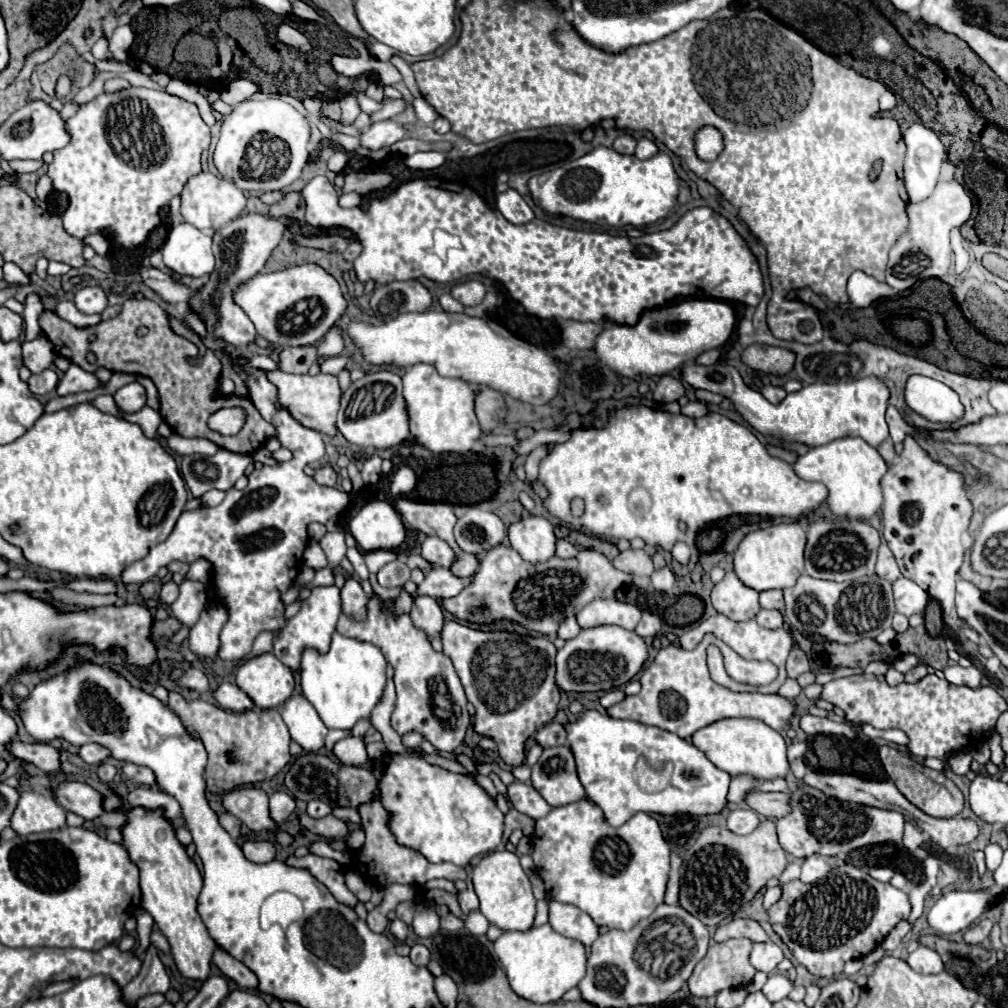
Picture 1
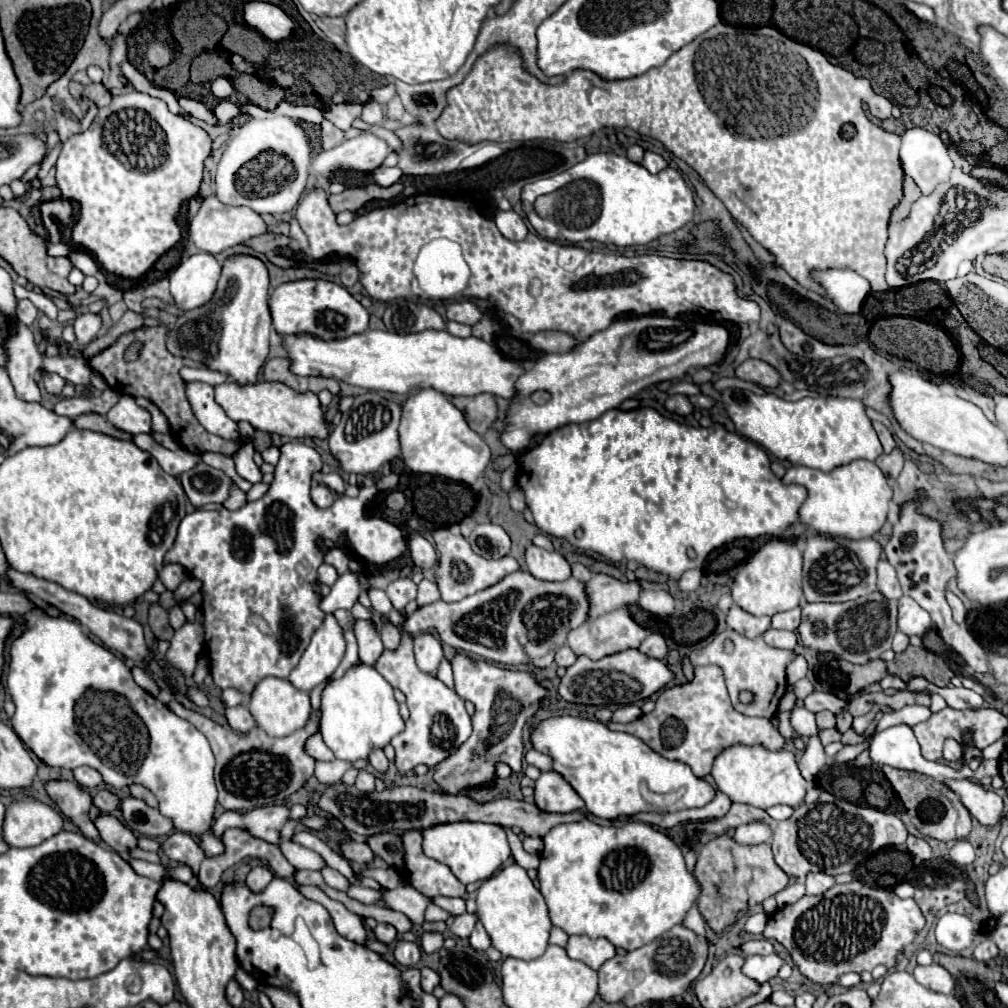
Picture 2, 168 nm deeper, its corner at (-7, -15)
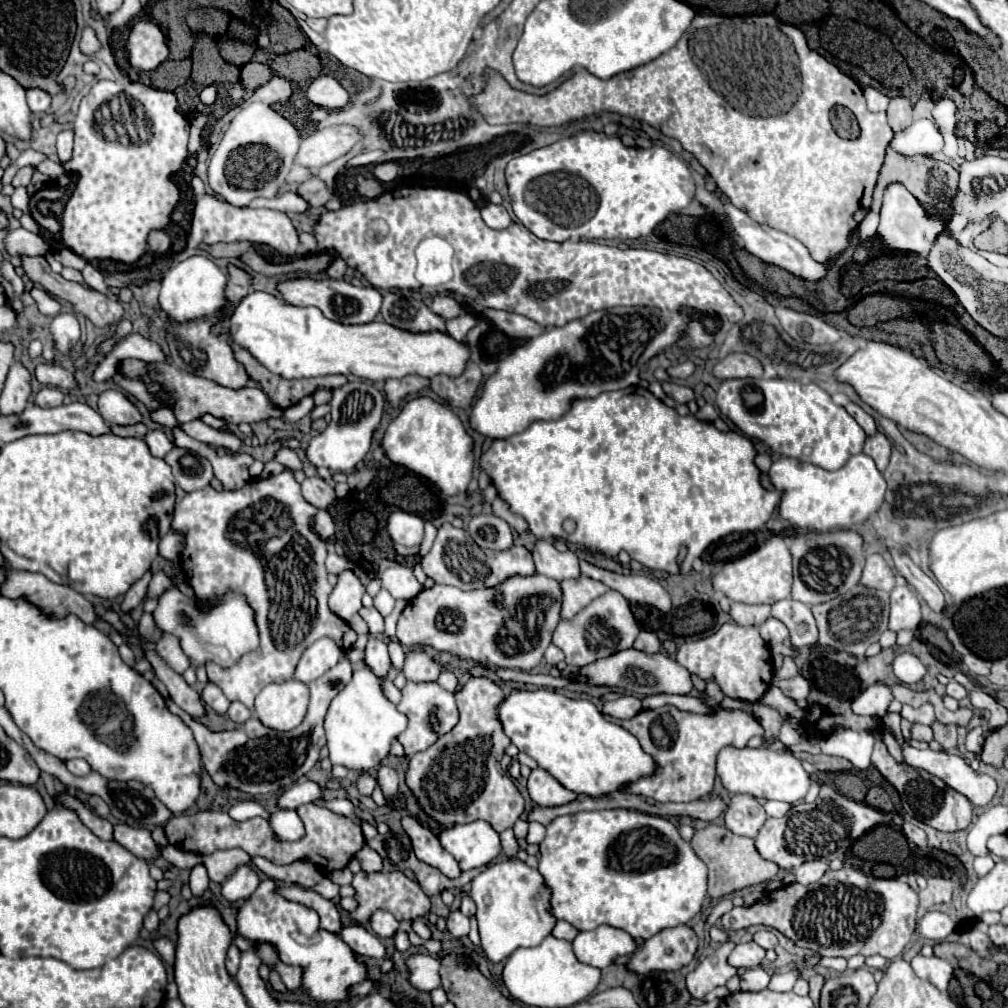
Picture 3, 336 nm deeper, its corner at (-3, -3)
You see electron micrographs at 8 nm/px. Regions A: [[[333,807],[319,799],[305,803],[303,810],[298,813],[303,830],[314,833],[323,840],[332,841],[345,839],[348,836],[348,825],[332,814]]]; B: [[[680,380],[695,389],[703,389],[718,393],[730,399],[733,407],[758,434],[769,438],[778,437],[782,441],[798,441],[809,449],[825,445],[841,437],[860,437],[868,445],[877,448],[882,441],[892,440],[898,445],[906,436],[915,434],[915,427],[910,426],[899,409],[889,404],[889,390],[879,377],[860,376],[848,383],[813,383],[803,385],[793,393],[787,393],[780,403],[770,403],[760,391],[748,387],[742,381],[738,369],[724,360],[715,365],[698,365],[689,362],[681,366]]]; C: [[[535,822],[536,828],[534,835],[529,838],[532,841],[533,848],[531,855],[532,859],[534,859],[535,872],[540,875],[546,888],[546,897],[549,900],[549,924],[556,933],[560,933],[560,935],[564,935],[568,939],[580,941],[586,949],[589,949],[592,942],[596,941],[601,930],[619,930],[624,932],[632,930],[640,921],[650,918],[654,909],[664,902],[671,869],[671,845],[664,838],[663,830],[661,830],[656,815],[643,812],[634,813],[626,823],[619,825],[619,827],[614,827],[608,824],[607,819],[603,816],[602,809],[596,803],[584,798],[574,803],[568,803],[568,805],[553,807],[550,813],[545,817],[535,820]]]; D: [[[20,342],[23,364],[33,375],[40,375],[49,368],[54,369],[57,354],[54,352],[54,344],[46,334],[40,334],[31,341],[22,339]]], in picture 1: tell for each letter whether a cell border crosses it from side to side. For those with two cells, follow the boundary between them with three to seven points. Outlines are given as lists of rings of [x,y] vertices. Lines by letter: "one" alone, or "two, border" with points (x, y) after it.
A: two, border (302, 810), (314, 818), (322, 818), (331, 814)
B: two, border (888, 403), (885, 408), (884, 417), (889, 437)
C: two, border (549, 900), (557, 900), (577, 906), (592, 919), (600, 930)
D: one

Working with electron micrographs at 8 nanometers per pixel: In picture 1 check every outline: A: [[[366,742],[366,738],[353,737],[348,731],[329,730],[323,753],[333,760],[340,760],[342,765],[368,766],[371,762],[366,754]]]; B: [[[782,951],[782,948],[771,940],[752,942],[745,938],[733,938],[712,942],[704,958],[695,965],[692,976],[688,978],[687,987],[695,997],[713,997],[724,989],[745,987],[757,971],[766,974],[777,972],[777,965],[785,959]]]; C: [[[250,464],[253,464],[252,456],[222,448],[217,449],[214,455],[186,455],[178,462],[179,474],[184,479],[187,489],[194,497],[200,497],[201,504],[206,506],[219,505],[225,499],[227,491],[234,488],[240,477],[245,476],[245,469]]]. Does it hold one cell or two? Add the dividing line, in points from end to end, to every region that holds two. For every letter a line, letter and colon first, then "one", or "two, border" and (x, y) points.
A: two, border (350, 736), (344, 736), (333, 747), (333, 755), (336, 758)
B: two, border (753, 942), (748, 960), (757, 970)
C: two, border (226, 491), (212, 488), (200, 497)

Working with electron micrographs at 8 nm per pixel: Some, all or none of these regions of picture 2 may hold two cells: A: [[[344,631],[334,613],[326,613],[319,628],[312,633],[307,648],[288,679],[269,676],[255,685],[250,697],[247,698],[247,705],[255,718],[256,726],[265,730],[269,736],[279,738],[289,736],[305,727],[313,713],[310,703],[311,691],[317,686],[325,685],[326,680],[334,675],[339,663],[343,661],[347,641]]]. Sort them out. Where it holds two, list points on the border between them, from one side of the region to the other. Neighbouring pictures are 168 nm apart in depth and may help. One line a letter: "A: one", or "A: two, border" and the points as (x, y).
A: two, border (287, 679), (299, 689), (309, 693)

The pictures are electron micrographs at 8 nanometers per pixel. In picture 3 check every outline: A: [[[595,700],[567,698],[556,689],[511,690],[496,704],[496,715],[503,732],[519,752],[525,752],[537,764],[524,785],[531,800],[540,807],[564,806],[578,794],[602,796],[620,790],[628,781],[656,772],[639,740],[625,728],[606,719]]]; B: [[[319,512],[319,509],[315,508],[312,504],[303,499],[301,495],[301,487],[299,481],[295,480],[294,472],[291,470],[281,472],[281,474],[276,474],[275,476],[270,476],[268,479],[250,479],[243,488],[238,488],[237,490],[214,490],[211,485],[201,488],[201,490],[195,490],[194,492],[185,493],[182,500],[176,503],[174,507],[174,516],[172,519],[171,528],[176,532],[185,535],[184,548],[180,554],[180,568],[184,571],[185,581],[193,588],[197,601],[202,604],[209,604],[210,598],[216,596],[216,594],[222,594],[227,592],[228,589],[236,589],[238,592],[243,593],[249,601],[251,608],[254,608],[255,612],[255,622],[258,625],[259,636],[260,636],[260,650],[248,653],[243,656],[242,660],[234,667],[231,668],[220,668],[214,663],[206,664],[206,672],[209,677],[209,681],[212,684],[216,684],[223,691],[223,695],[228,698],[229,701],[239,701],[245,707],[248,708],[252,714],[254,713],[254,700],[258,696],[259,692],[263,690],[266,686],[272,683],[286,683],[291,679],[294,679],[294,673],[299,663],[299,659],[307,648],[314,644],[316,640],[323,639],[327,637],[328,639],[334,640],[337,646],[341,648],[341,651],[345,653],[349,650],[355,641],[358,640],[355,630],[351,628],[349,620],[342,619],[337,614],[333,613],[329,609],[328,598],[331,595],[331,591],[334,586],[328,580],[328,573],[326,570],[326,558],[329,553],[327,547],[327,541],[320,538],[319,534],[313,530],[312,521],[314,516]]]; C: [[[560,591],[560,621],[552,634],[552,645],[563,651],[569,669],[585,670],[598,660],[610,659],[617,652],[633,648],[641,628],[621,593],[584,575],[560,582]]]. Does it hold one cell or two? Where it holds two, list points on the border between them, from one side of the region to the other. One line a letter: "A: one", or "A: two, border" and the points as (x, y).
A: two, border (539, 767), (548, 771), (563, 786), (577, 794)
B: one
C: two, border (609, 589), (596, 596), (569, 619), (560, 619)

